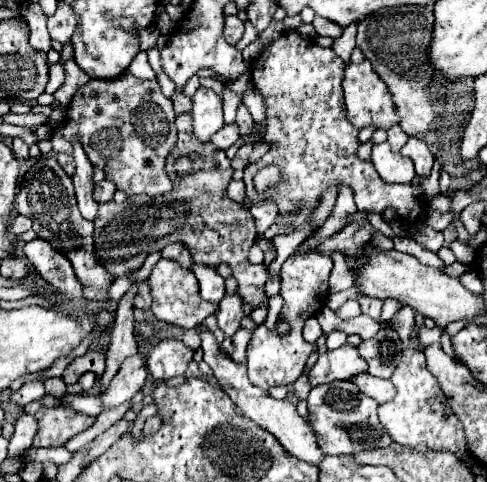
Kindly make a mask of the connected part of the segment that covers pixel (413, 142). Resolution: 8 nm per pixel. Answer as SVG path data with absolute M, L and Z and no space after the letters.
M410 138L410 140L402 146L400 154L412 158L418 176L428 176L428 174L430 174L430 168L432 168L432 164L434 164L434 156L432 156L432 152L428 150L428 146L426 146L424 140Z

